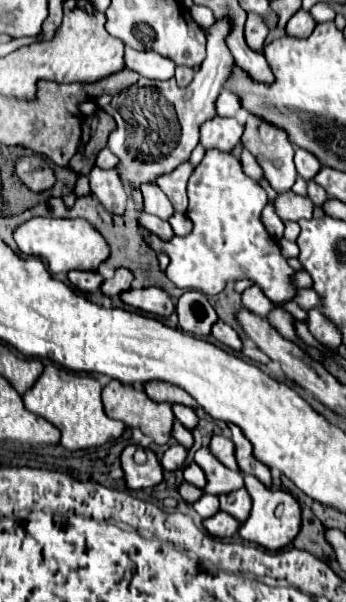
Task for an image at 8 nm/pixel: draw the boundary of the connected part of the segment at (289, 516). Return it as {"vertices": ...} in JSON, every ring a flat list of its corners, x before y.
{"vertices":[[245,475,245,489,249,491,249,495,253,499,253,509,251,509,249,519,239,527,237,533,241,535,241,539,257,543,257,545,261,545,265,549,271,549,271,551,283,549,287,543,291,543,295,539,295,535,301,529,301,509,299,509,299,503,287,491,267,489,253,475]]}

